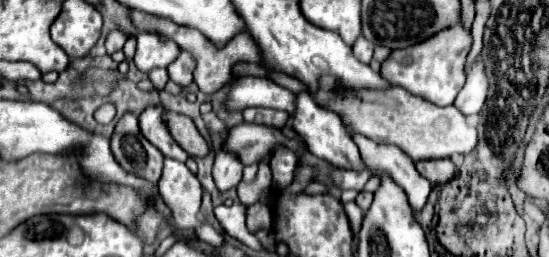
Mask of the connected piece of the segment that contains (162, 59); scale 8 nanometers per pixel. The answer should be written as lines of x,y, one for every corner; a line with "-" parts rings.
138,34
138,48
134,54
134,64
140,72
150,74
154,68
168,68
180,54
176,42
160,38
156,34

